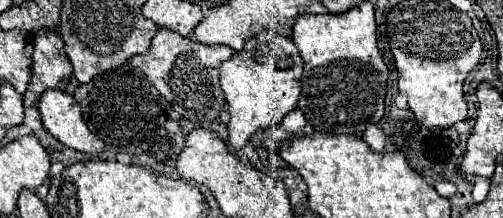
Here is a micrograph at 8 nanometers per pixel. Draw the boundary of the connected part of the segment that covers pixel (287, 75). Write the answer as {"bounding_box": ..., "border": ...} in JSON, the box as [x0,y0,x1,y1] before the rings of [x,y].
{"bounding_box":[220,29,300,149],"border":[[[264,29],[248,39],[242,51],[234,53],[232,59],[220,65],[220,87],[230,107],[228,133],[230,145],[234,149],[242,149],[254,131],[282,121],[286,113],[296,109],[296,101],[300,95],[300,77],[300,51],[296,51],[296,45],[290,37],[280,35],[272,29]]]}

